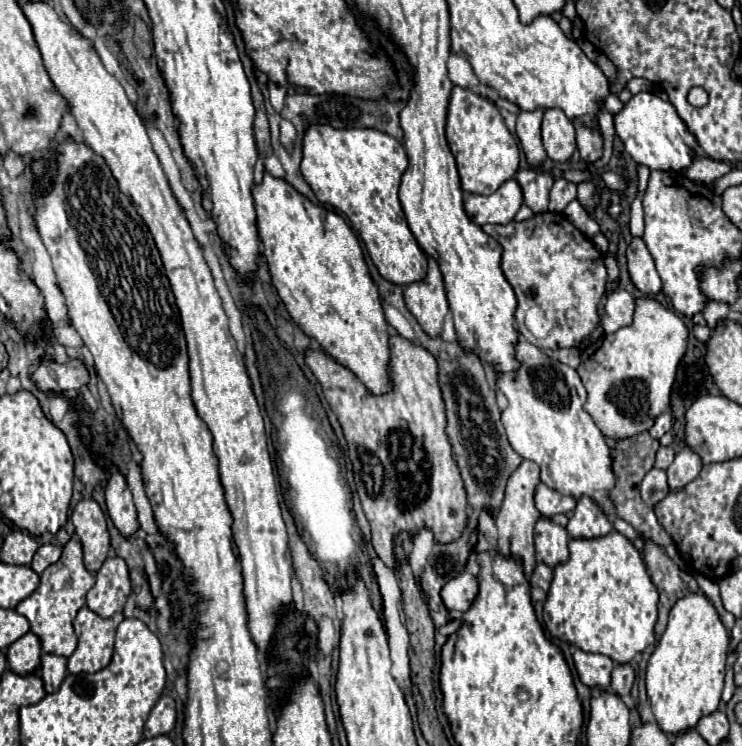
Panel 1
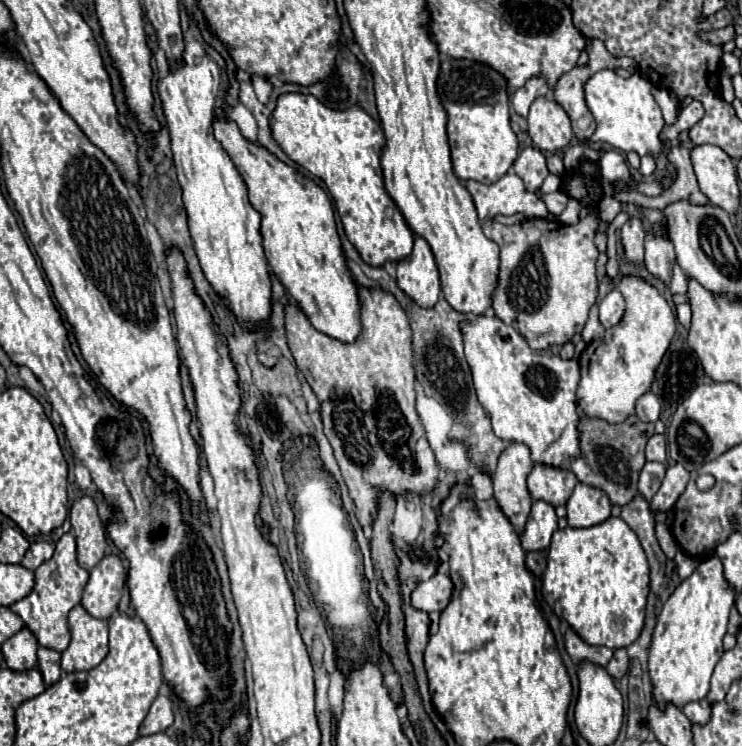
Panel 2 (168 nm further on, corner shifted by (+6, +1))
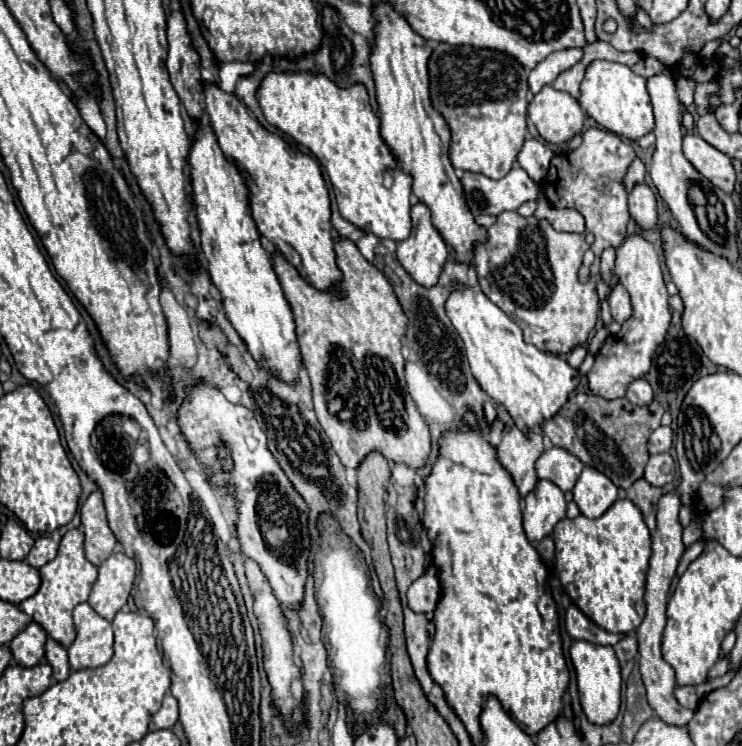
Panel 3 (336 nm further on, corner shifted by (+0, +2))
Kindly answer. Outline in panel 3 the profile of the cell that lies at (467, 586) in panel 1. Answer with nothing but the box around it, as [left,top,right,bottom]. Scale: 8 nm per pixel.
[408,559,440,613]

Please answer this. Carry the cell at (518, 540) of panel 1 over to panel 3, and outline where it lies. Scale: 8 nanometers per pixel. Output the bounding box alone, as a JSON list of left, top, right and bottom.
[496,425,544,497]

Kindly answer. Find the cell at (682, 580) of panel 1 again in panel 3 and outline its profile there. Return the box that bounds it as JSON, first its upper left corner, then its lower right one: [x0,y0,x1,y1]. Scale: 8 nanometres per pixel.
[628,477,662,531]

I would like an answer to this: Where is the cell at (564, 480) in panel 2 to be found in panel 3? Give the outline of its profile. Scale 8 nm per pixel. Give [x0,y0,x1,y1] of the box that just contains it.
[536,447,584,491]

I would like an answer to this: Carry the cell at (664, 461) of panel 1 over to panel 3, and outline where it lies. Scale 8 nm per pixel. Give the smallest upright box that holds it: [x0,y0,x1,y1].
[648,427,672,455]

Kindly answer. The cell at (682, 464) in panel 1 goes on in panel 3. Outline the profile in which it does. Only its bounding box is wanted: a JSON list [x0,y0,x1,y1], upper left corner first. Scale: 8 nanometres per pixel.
[636,491,692,725]

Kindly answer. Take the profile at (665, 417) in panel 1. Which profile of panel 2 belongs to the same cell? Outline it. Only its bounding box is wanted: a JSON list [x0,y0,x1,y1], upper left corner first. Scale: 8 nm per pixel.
[636,392,660,422]

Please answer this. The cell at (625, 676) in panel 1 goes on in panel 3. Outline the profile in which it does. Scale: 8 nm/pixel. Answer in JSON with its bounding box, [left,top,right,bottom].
[614,635,638,663]

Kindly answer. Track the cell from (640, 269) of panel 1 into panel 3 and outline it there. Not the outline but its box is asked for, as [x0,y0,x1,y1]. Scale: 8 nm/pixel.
[628,183,656,229]

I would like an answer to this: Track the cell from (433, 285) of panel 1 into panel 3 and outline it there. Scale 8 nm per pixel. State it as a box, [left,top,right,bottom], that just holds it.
[396,203,448,287]

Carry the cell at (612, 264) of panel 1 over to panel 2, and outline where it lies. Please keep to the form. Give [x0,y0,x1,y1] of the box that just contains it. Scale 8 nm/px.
[581,304,605,344]

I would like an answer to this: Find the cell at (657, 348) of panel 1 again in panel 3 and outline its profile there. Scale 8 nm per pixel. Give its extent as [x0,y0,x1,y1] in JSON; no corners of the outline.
[588,235,672,399]

